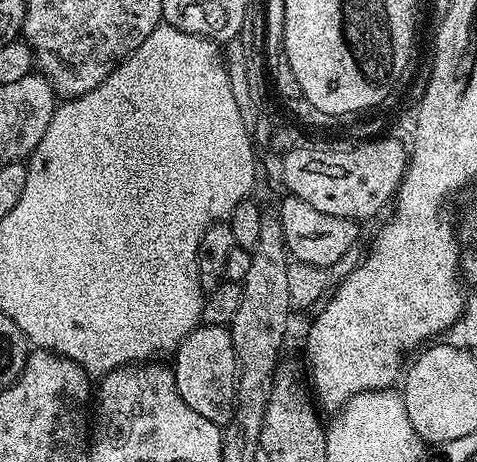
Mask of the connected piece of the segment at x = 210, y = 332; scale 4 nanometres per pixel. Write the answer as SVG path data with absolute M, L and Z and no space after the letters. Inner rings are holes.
M219 324L198 326L176 347L175 356L176 385L178 394L182 394L182 402L186 402L190 410L202 414L202 418L210 418L212 424L227 424L232 416L238 387L238 369L231 331Z

